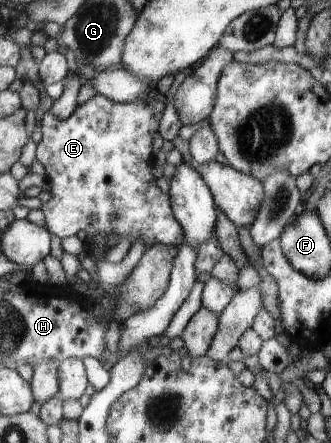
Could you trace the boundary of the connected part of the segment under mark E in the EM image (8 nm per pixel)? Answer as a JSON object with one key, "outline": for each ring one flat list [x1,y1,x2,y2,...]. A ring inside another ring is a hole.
{"outline":[[150,91,150,99,148,99,148,101,134,101,134,103,118,103,96,94,90,101,86,101,84,105,76,107,74,113,72,113,68,119,64,119,64,121,57,119,48,112,44,114,41,121,42,141,38,143,36,159,44,166,46,170,45,175,51,184,50,195,52,195,52,198,48,203,44,203,41,208,42,213,46,216,46,228,50,233,54,233,55,236,59,236,60,238,66,238,67,236,76,236,79,231,84,231,86,233,86,242,88,242,90,246,105,250,105,253,114,246,95,244,93,239,95,236,115,235,117,236,117,243,120,243,121,239,126,239,129,240,131,245,135,244,136,240,140,238,145,242,145,247,147,248,152,247,152,245,158,245,158,243,162,243,162,245,176,245,176,247,179,247,183,243,185,236,184,227,177,221,176,212,173,210,173,207,170,207,172,201,168,201,168,195,162,193,162,189,158,189,156,179,154,179,154,175,152,175,152,171,150,171,152,139,154,139,154,133,159,131,159,122,161,121,164,107,166,107,166,96,157,91]]}

